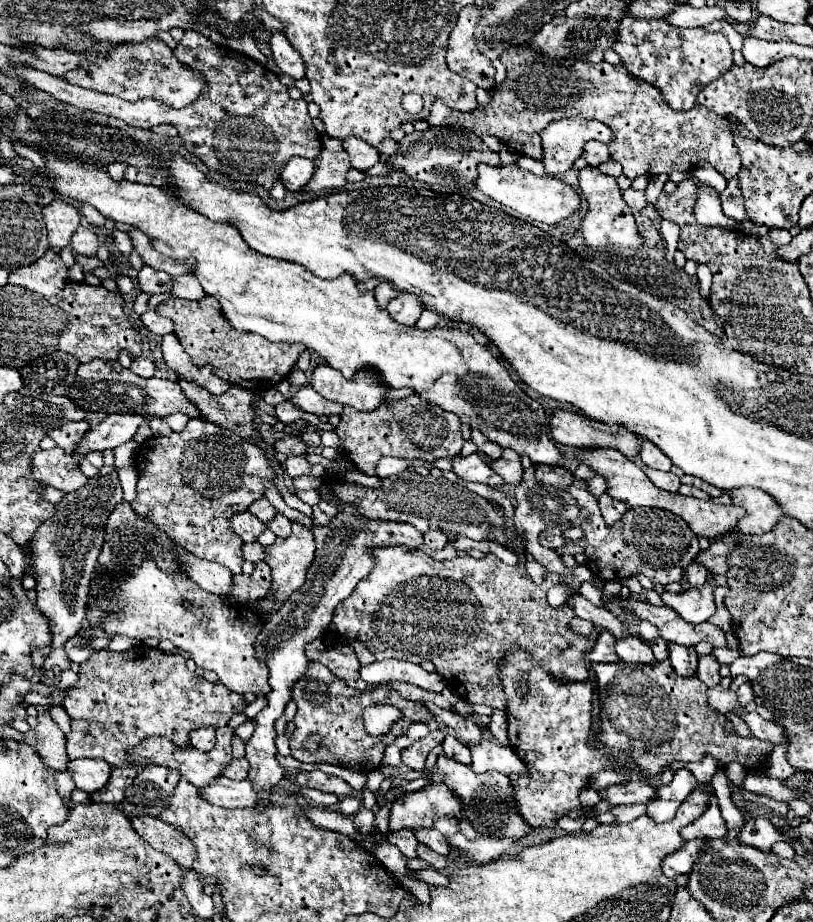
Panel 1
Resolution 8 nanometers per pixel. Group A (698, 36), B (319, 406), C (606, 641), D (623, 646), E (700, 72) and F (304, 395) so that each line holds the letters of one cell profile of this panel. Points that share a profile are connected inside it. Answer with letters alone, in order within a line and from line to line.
A E
B F
C
D

